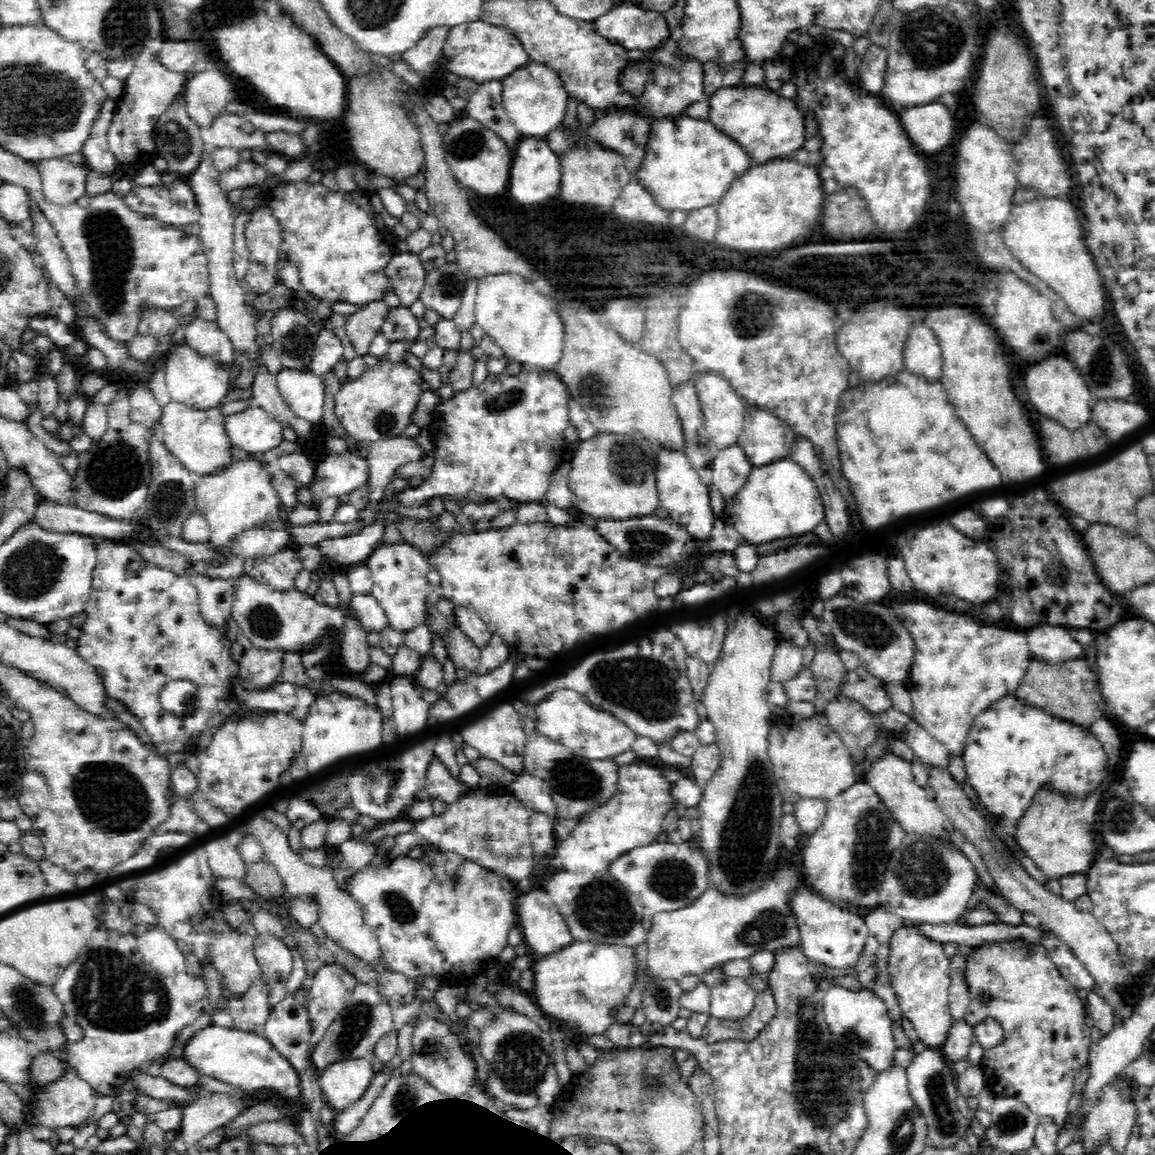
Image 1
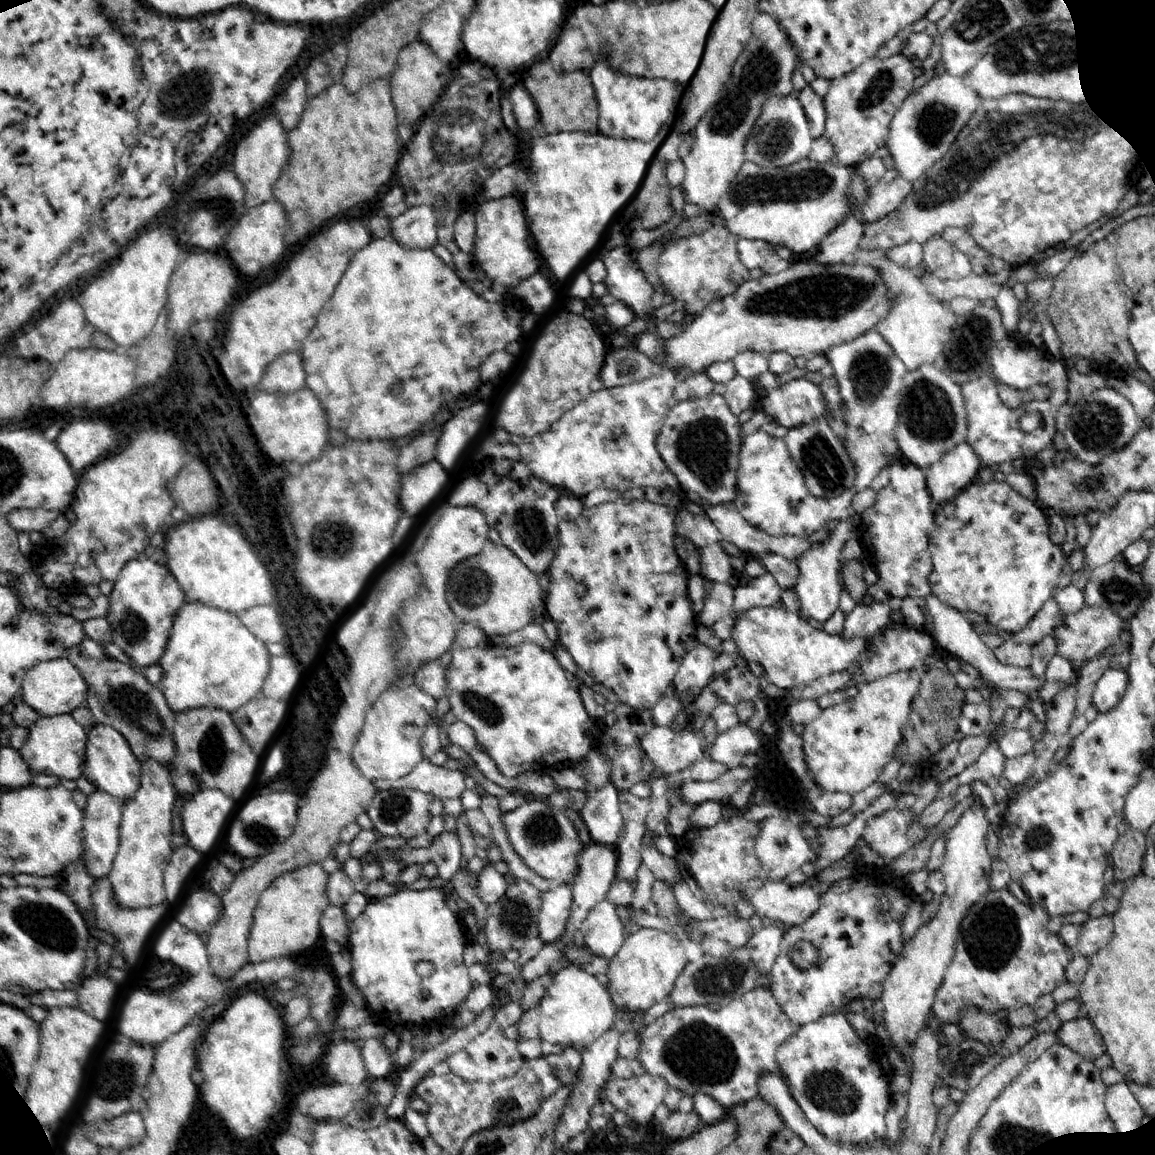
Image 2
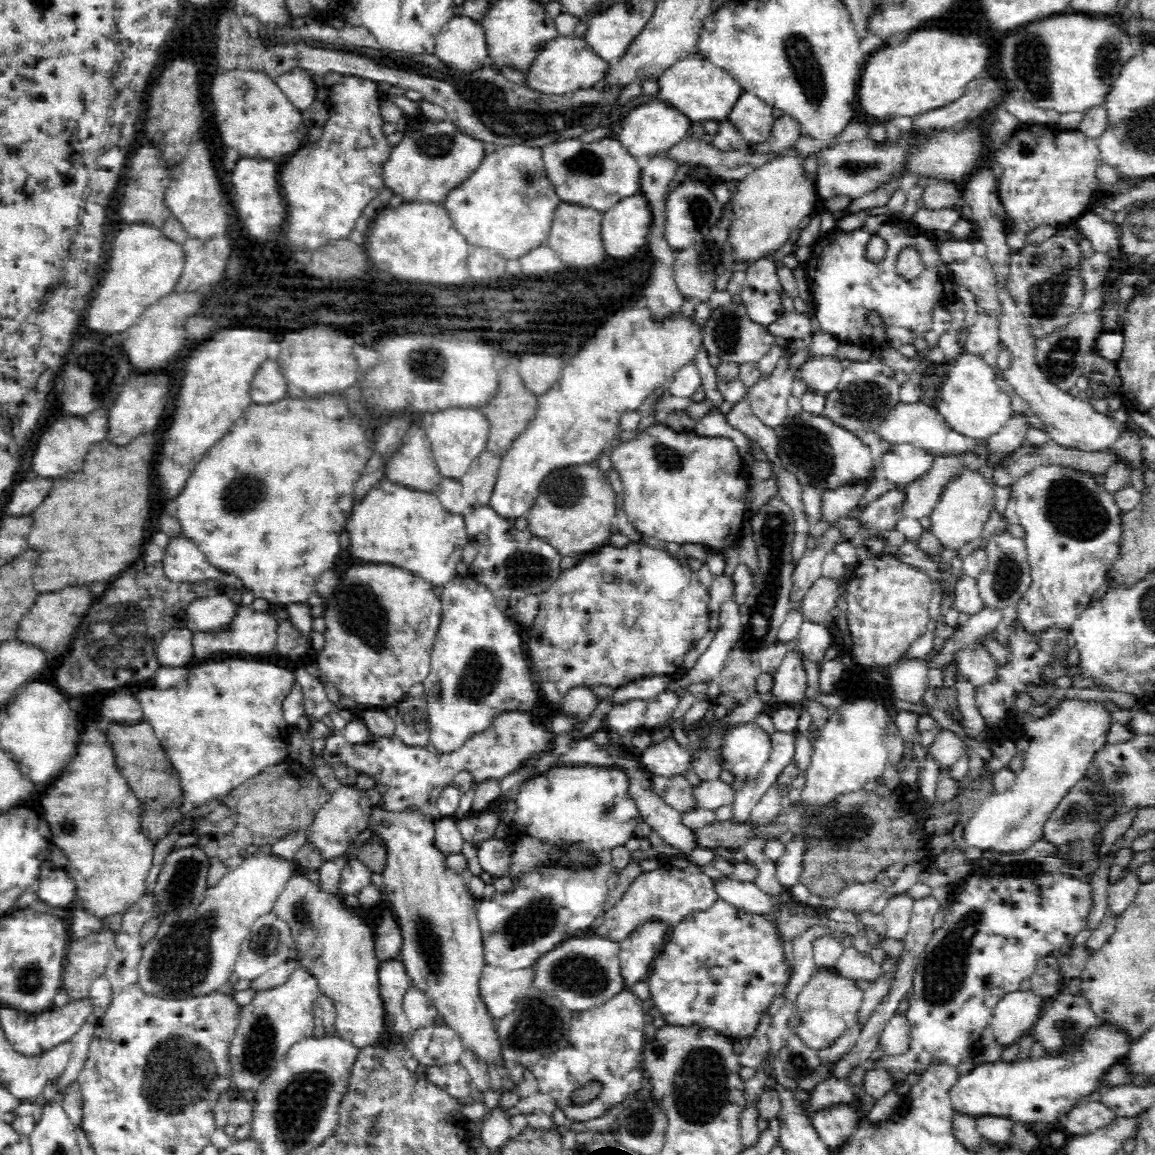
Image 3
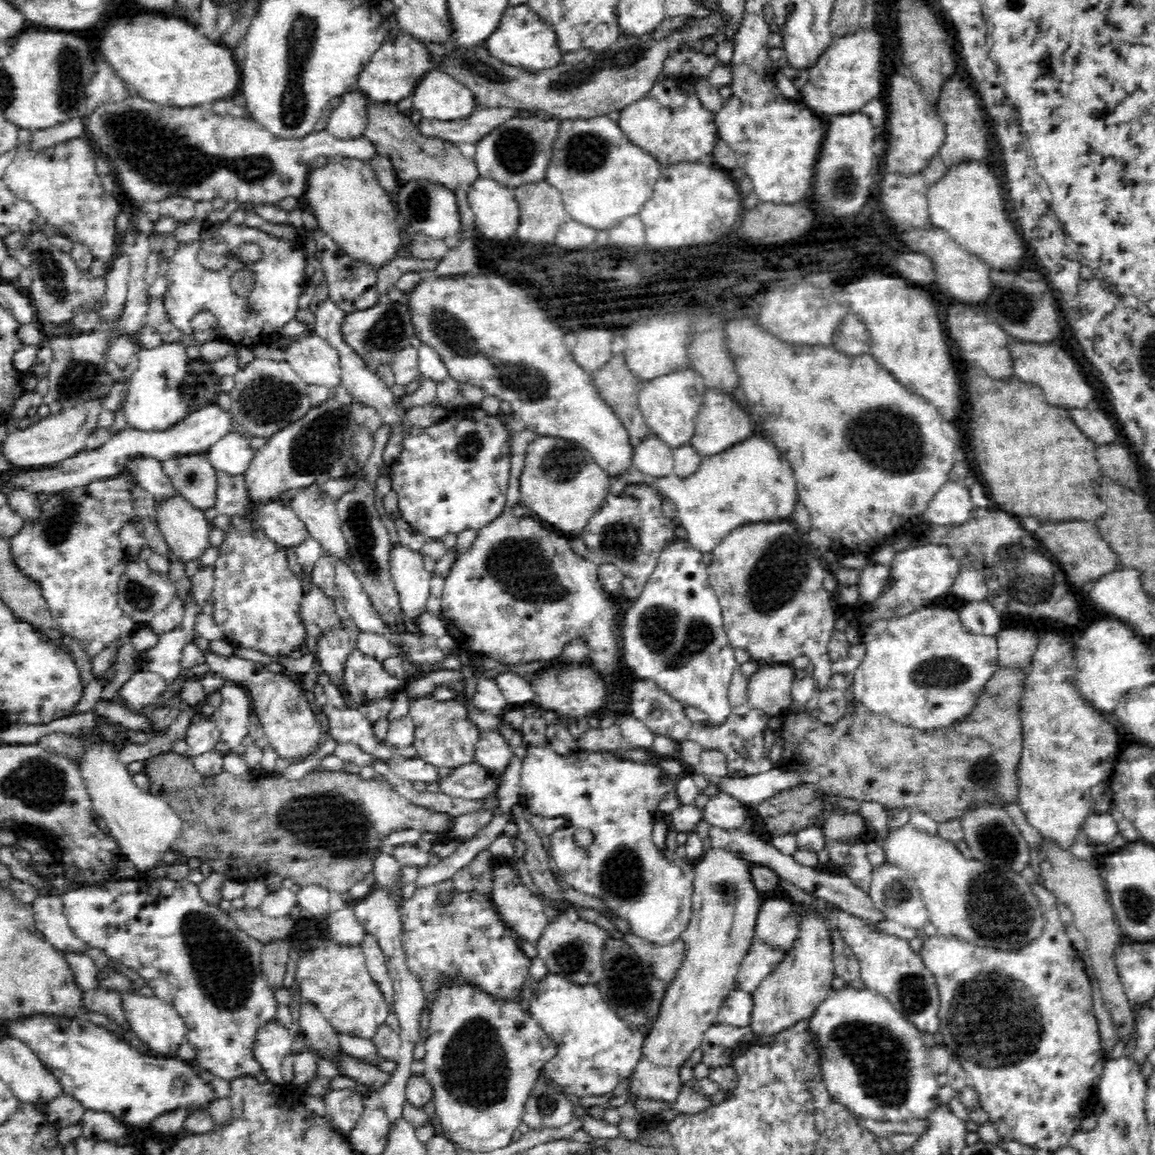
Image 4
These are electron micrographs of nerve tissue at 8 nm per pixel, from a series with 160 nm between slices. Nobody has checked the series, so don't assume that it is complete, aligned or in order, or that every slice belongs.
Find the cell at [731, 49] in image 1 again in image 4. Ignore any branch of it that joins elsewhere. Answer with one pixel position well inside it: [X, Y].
[642, 9]

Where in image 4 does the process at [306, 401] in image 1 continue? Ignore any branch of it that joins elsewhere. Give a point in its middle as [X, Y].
[201, 429]

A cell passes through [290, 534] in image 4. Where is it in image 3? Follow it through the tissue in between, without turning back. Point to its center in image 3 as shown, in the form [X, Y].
[883, 514]

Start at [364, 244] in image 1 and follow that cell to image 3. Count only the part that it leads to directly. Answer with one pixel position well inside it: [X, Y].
[845, 285]

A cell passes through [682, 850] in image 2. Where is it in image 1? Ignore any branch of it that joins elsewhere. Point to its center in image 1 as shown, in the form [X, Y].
[279, 573]

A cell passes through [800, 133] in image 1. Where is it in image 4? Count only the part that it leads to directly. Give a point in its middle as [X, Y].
[670, 123]

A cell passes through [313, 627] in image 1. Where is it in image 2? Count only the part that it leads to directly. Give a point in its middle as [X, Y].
[779, 847]

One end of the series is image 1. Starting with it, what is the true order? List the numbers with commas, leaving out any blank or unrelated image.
1, 2, 3, 4

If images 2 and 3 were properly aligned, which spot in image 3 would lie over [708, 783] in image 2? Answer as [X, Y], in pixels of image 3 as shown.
[822, 618]

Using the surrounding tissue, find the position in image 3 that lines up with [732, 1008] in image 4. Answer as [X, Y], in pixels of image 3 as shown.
[441, 1047]

